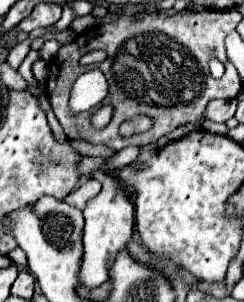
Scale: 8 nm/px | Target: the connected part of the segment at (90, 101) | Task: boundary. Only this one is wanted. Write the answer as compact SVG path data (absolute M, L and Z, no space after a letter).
M99 69L87 71L83 75L87 75L85 81L81 81L81 77L79 77L71 89L69 109L75 113L97 107L107 95L107 79L103 77L103 73Z

